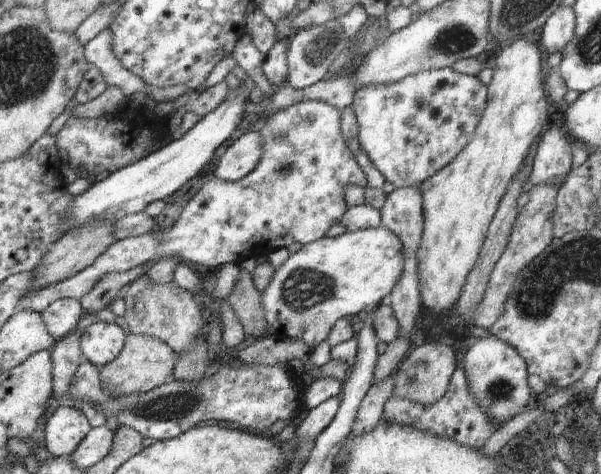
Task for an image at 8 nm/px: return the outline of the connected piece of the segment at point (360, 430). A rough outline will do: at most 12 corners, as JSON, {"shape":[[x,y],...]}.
{"shape":[[395,373],[372,383],[350,435],[370,432],[383,420]]}

